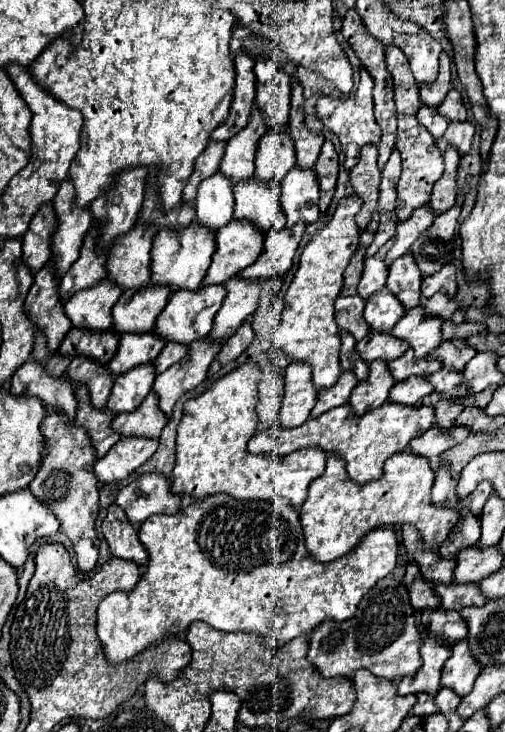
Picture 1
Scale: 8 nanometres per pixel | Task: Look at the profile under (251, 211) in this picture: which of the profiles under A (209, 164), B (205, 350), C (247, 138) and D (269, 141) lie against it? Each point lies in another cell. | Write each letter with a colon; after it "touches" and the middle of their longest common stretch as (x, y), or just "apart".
A: apart
B: apart
C: touches (243, 179)
D: touches (265, 181)

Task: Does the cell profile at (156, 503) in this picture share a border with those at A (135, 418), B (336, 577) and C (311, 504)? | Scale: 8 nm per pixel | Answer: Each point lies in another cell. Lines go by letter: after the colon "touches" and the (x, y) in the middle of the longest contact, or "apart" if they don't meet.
A: apart
B: touches (161, 513)
C: apart

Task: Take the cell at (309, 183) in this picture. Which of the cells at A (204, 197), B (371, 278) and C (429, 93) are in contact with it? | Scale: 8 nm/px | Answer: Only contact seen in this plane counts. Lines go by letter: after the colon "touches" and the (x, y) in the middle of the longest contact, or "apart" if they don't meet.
A: apart
B: apart
C: apart

